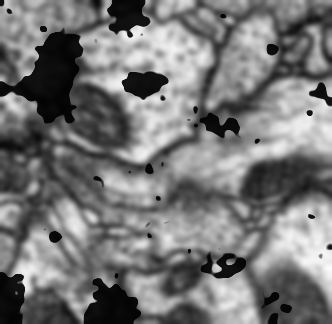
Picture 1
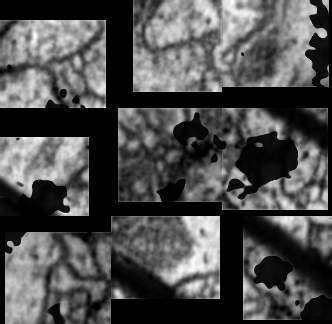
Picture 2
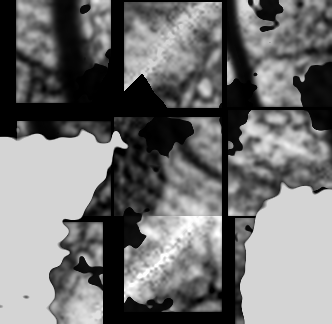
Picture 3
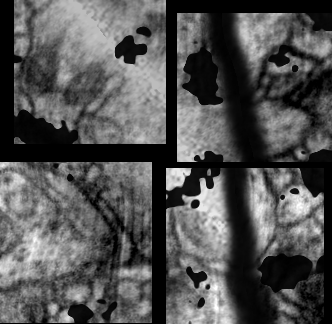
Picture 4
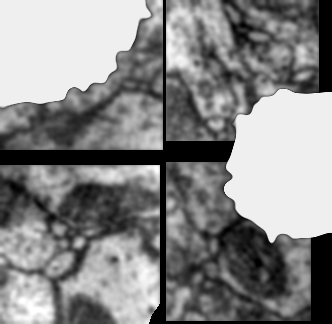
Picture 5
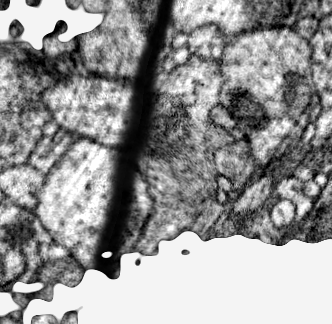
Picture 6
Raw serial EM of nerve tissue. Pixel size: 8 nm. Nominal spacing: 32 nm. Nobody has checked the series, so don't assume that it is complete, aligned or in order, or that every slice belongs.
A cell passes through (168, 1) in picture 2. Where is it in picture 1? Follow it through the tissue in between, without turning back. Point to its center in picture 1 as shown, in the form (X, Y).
(40, 265)

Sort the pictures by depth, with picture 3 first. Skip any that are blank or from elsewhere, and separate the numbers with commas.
3, 6, 4, 5, 1, 2

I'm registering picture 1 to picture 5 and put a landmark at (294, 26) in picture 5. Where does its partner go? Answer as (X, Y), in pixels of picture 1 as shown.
(153, 213)

